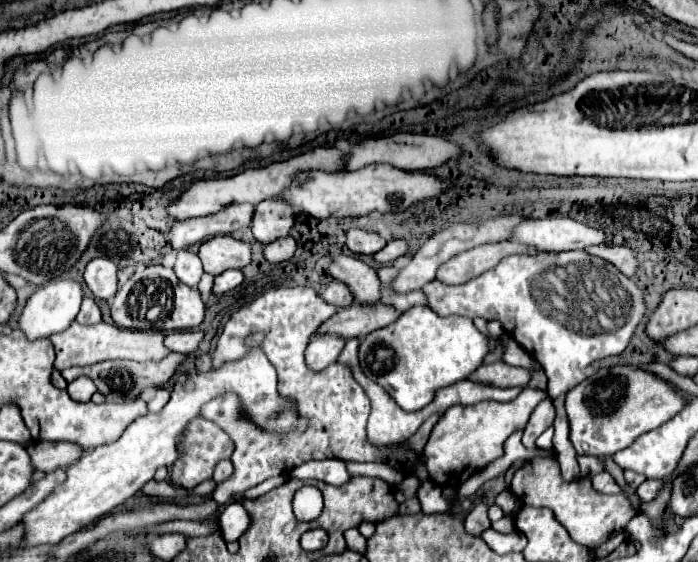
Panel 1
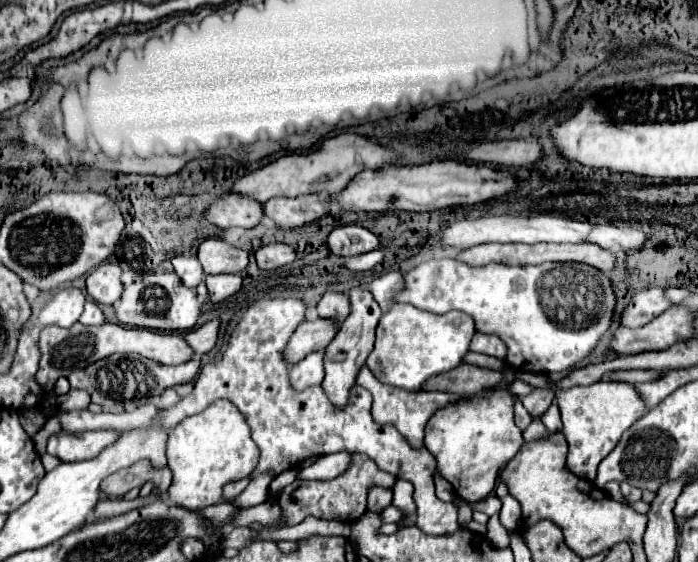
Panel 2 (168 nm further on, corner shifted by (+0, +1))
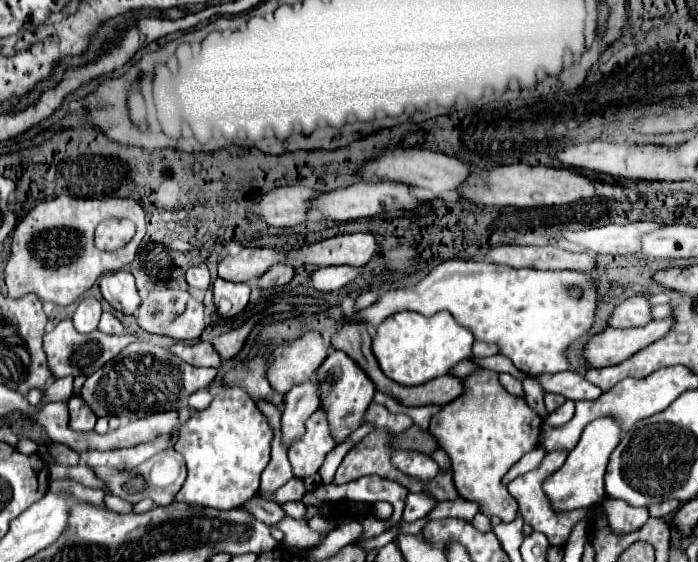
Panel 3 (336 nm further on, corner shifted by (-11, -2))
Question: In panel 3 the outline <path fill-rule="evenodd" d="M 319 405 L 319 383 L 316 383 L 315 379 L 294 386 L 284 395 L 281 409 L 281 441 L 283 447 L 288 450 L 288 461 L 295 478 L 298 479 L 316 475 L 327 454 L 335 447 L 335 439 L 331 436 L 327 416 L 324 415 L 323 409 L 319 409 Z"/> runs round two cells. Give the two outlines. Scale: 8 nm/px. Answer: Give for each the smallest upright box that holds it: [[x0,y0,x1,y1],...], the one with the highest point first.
[[281,379,319,449],[287,409,335,478]]

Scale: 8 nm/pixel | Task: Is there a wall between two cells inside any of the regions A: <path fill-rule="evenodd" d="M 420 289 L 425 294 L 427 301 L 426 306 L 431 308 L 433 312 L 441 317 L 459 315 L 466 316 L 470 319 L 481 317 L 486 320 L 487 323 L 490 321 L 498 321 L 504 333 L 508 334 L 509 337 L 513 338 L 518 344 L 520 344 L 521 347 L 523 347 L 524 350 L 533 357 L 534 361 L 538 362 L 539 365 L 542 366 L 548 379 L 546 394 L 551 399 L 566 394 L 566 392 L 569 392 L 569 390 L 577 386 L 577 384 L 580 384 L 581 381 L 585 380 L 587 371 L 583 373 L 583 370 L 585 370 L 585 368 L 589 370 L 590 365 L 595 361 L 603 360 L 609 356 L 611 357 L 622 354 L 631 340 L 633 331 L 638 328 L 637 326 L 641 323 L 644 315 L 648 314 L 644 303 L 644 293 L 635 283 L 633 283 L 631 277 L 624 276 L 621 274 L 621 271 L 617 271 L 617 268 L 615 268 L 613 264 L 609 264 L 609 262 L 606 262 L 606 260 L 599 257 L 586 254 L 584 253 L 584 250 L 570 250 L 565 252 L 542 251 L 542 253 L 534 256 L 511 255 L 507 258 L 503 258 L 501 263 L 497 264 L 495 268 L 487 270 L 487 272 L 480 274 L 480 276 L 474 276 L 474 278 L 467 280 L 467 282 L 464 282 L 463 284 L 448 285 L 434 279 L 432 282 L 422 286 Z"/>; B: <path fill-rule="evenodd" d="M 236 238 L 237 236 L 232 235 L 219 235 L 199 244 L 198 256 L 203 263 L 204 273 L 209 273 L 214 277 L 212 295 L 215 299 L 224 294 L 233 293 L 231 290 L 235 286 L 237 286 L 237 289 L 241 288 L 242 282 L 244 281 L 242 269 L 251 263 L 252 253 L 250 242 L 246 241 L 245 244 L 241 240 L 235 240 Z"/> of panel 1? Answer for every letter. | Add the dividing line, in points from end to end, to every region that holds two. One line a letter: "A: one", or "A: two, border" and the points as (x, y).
A: one
B: two, border (241, 269), (229, 268), (214, 277)

